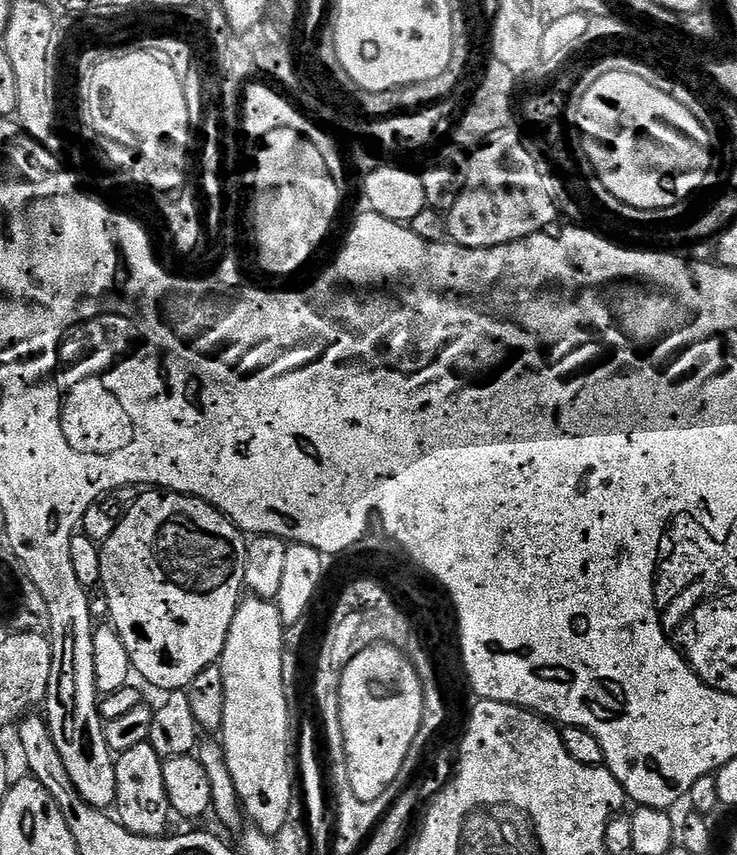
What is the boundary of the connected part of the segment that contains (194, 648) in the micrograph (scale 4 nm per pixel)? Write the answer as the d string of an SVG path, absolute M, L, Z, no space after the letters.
M141 491L138 502L134 502L134 506L130 506L128 513L120 519L120 525L102 541L99 582L99 587L104 588L110 602L107 615L112 618L110 619L111 623L129 652L131 667L137 677L140 675L146 683L153 684L156 688L165 688L164 692L169 694L180 689L186 690L194 682L194 678L198 678L198 674L202 674L202 670L213 667L219 661L228 641L230 626L234 622L234 614L246 592L244 575L246 574L248 546L249 541L246 539L245 533L237 528L216 505L207 504L205 500L199 500L196 496L187 496L181 492Z

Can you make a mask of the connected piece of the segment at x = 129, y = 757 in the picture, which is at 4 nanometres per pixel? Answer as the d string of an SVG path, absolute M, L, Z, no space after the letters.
M149 742L119 753L116 761L115 815L126 830L139 836L163 837L169 831L168 819L173 819L172 803L166 794L165 759Z

